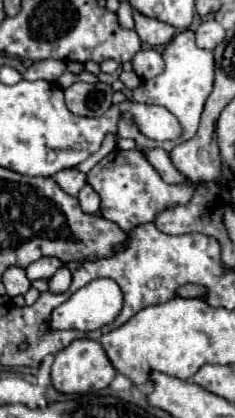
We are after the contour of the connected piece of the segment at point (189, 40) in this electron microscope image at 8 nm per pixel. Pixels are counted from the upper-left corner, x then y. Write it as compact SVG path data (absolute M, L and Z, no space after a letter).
M180 32L176 34L176 38L162 50L162 60L164 60L164 70L162 74L142 80L142 84L138 88L132 90L132 102L142 102L142 104L158 104L164 106L166 110L170 110L180 126L182 126L182 136L176 140L168 140L168 142L156 142L156 140L148 140L138 128L132 126L130 120L122 118L120 126L118 126L118 136L120 138L132 138L136 140L136 144L140 148L164 148L166 152L170 152L176 144L182 144L184 140L190 140L196 130L198 130L198 122L200 122L200 114L204 108L204 102L212 90L212 76L214 76L214 58L210 50L200 50L194 42L194 34L192 32Z

